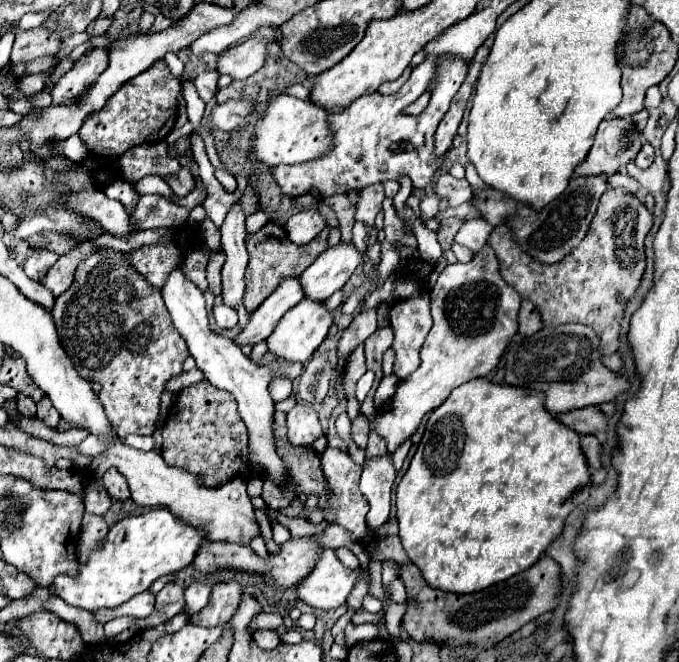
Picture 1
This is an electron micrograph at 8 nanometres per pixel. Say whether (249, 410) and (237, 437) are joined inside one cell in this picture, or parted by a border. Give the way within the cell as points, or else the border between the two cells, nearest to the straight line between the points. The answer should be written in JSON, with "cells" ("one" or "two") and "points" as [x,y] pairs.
{"cells":"two","points":[[217,388],[229,391],[236,398],[240,417],[244,425],[246,425],[249,435],[249,460],[255,466],[263,468]]}

